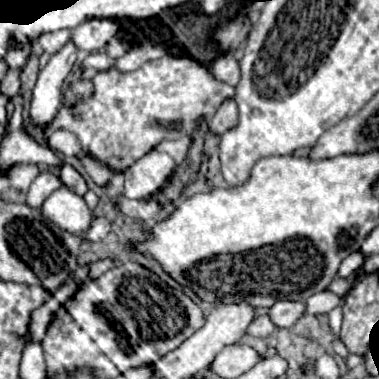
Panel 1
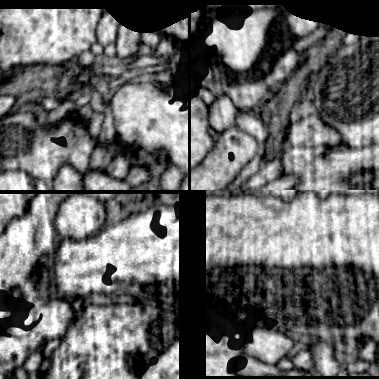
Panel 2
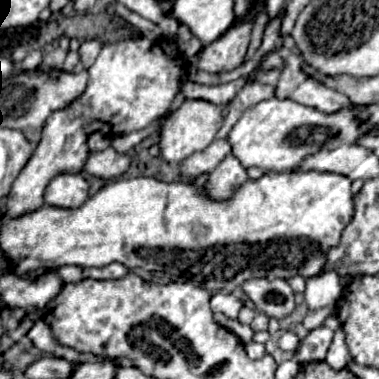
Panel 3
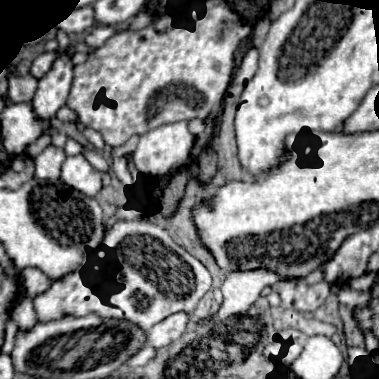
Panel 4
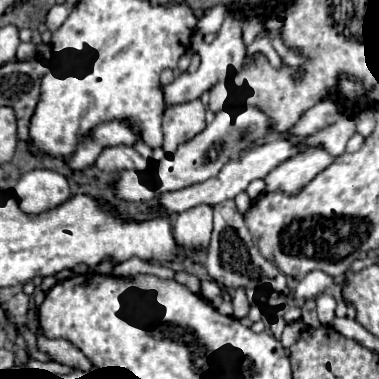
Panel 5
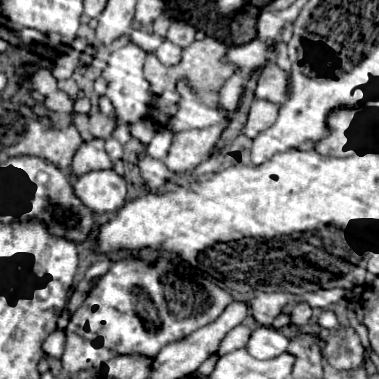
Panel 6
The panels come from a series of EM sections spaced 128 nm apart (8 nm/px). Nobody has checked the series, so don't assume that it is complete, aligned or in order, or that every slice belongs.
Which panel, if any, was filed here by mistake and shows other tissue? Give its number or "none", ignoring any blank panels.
none

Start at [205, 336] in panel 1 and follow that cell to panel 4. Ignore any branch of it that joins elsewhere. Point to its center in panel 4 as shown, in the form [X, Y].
[242, 287]

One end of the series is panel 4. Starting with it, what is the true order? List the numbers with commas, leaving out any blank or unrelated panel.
4, 1, 6, 2, 3, 5

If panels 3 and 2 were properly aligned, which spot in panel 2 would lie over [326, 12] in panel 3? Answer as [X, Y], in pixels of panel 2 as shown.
[358, 71]

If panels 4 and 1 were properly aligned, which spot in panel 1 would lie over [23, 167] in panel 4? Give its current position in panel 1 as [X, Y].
[8, 196]

